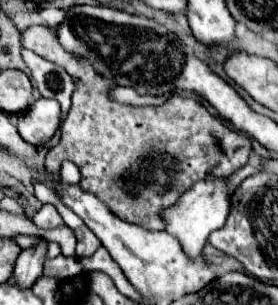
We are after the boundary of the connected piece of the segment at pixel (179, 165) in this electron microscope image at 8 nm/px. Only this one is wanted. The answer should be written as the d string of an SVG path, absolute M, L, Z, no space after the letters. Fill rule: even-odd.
M26 28L22 32L22 48L64 68L76 82L72 110L62 122L60 142L50 148L46 156L46 172L58 176L62 160L74 162L82 172L82 190L100 198L118 218L148 230L164 230L164 206L172 208L196 180L202 180L204 176L228 178L248 162L252 152L250 138L222 124L222 120L212 116L202 102L190 96L174 94L162 106L130 106L112 100L110 90L118 84L100 76L82 56L66 52L58 42L56 28ZM156 166L164 166L164 174L154 174L152 170Z

